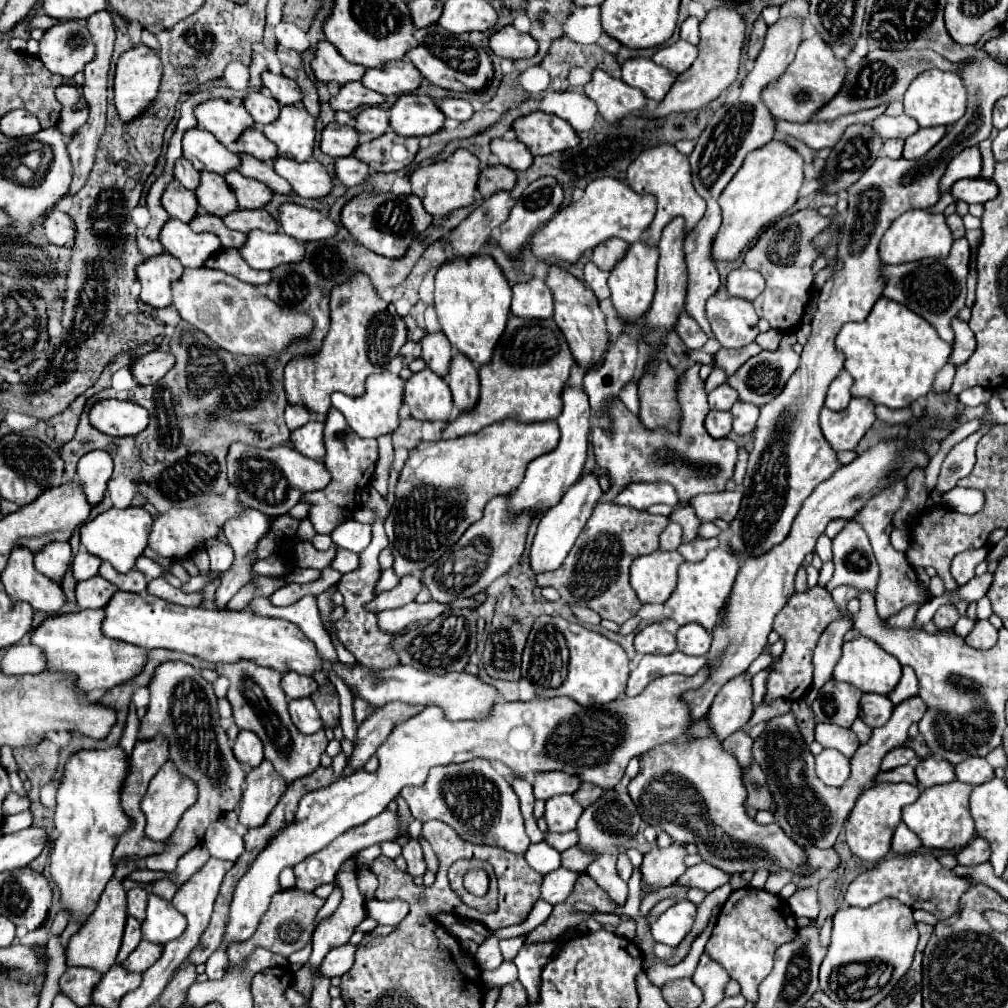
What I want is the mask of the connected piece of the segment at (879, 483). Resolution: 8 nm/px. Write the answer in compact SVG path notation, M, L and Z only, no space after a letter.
M899 439L889 443L879 443L871 449L867 449L863 455L853 459L849 465L841 467L833 473L831 479L821 483L813 495L809 495L793 521L793 527L789 535L773 547L773 551L767 551L765 555L759 555L757 559L745 559L741 563L741 569L737 573L737 579L733 583L733 591L729 595L729 607L725 607L723 615L719 615L719 621L713 629L713 645L709 651L707 661L721 657L721 665L715 669L715 673L705 681L703 687L689 691L683 695L683 699L691 705L693 721L699 721L707 711L711 701L715 699L717 691L731 681L733 677L747 671L747 667L763 653L767 645L767 635L771 633L773 617L783 609L793 589L793 577L797 569L801 567L807 553L815 549L817 537L825 531L827 523L833 519L851 519L865 501L881 489L885 483L889 483L889 473L899 469L901 475L907 475L913 467L925 467L929 463L929 457L921 451L909 451Z

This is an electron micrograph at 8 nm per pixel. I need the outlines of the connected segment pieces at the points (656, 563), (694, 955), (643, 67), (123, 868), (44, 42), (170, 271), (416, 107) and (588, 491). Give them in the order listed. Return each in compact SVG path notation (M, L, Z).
M677 551L641 555L631 565L631 587L641 603L665 603L677 583L677 567L685 561Z
M714 923L709 924L703 933L695 939L691 945L691 949L689 949L688 954L685 959L683 959L683 963L665 965L661 959L657 959L657 957L653 955L653 965L645 971L647 977L649 977L649 981L651 981L655 987L663 987L665 983L669 983L669 981L673 981L673 979L691 977L693 971L695 971L695 967L697 967L700 956L704 952L705 943L707 943L707 939L711 936L713 928Z
M633 57L621 65L621 79L631 87L641 89L645 97L661 101L669 87L673 85L673 81L677 79L677 73L659 67L651 59Z
M123 861L117 865L117 871L113 879L107 883L97 909L87 917L87 921L79 927L75 935L71 935L65 957L67 957L67 967L71 965L81 965L81 967L91 967L99 973L109 971L109 967L115 965L119 947L121 947L121 937L125 929L125 919L127 919L127 901L125 901L125 889L121 887L121 881L125 879L125 873L131 873L137 869L137 863Z
M83 21L57 23L39 41L39 59L61 77L73 77L83 71L93 57L95 47Z
M165 251L165 255L157 255L157 259L141 261L135 273L141 283L141 301L151 307L167 307L171 305L171 281L181 277L183 265Z
M401 95L389 109L389 127L405 137L433 135L443 127L443 121L445 115L427 95Z
M587 473L563 495L563 499L561 499L561 503L557 503L557 507L551 507L541 517L541 521L537 525L533 545L531 545L531 553L529 553L529 567L535 571L535 575L555 571L557 567L561 567L561 563L565 561L569 549L573 547L575 539L579 537L579 531L585 527L587 519L591 517L593 505L597 503L599 497L601 497L601 487L597 483L597 477Z

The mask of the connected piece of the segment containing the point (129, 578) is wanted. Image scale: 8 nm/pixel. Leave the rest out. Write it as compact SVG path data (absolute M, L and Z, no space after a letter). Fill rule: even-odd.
M101 563L99 567L99 575L107 581L111 581L117 589L121 591L145 591L145 585L147 585L147 579L141 571L129 571L129 575L121 575L117 571L113 571L113 567L109 567L109 563Z

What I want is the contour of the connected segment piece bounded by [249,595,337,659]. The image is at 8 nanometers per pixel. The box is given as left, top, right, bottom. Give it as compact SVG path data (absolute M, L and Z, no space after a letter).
M307 595L307 597L299 599L297 603L293 603L289 607L275 607L265 597L253 597L249 601L249 609L253 609L259 615L293 621L315 643L317 651L321 651L321 657L325 657L325 659L337 657L335 647L331 643L331 637L329 637L329 633L325 631L325 627L321 623L317 603L315 603L313 595Z

